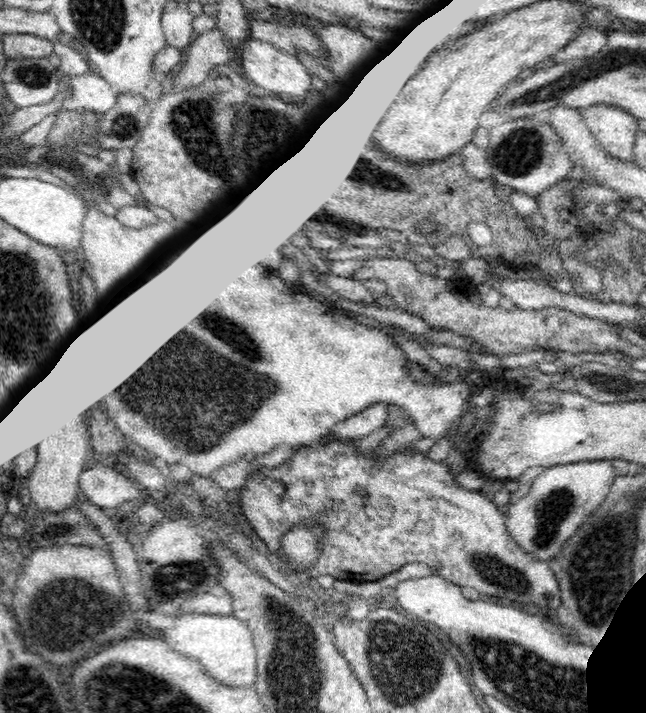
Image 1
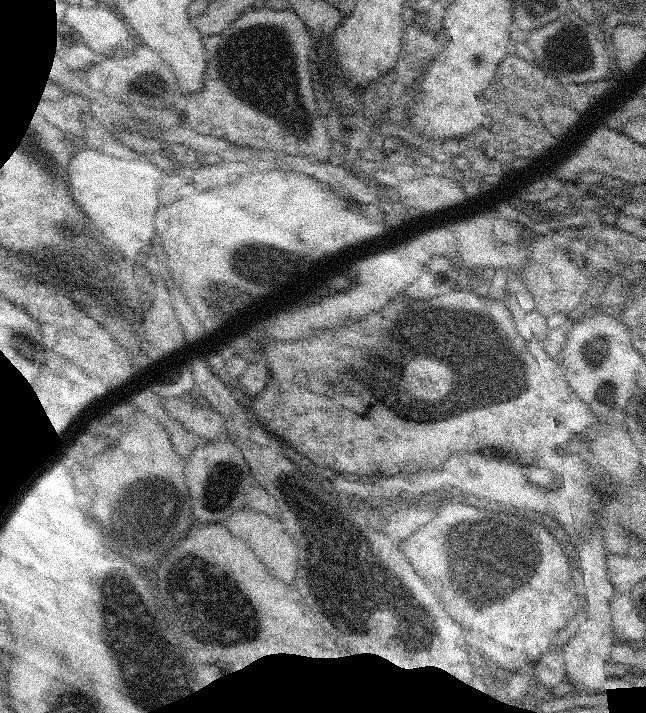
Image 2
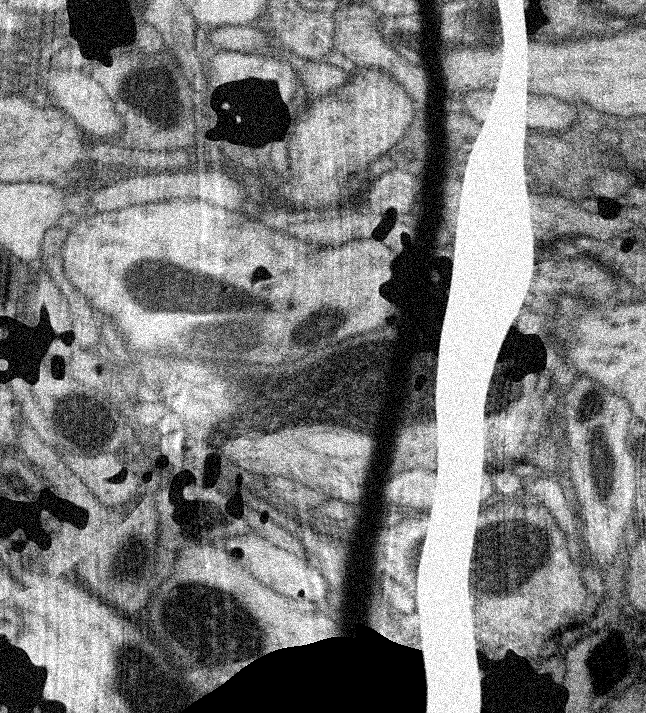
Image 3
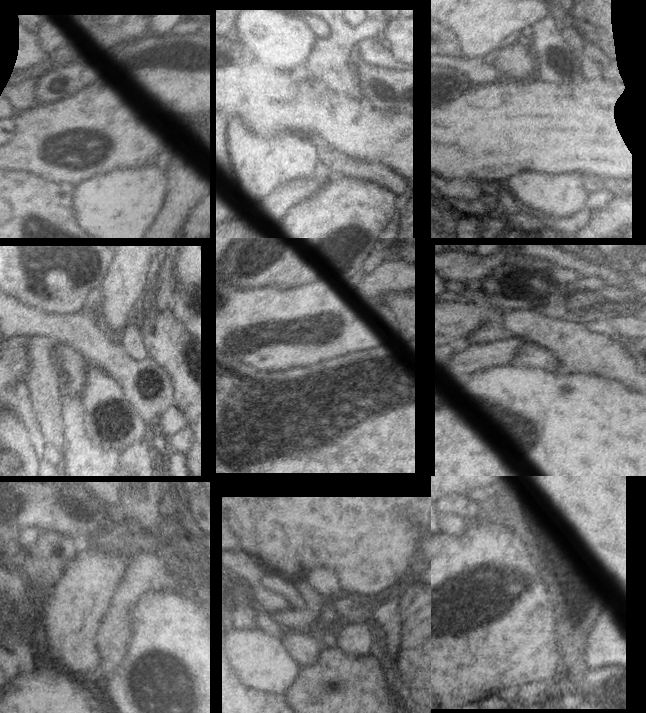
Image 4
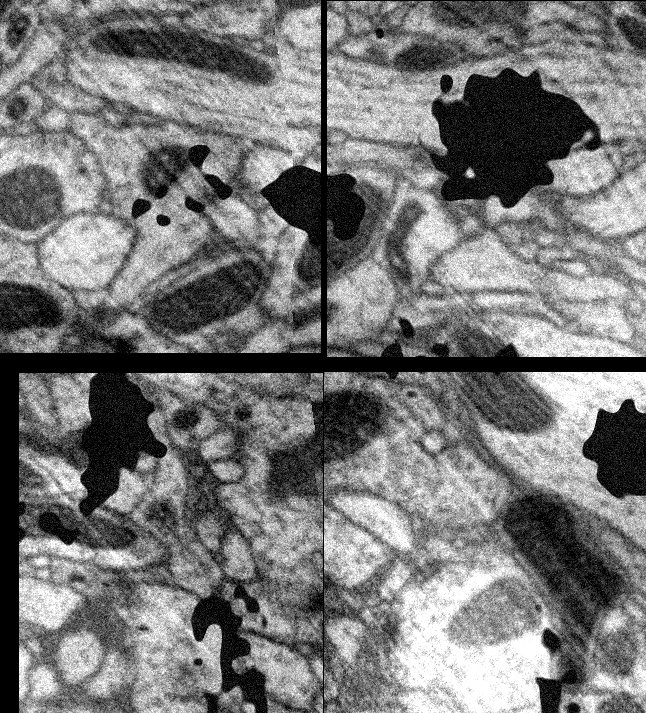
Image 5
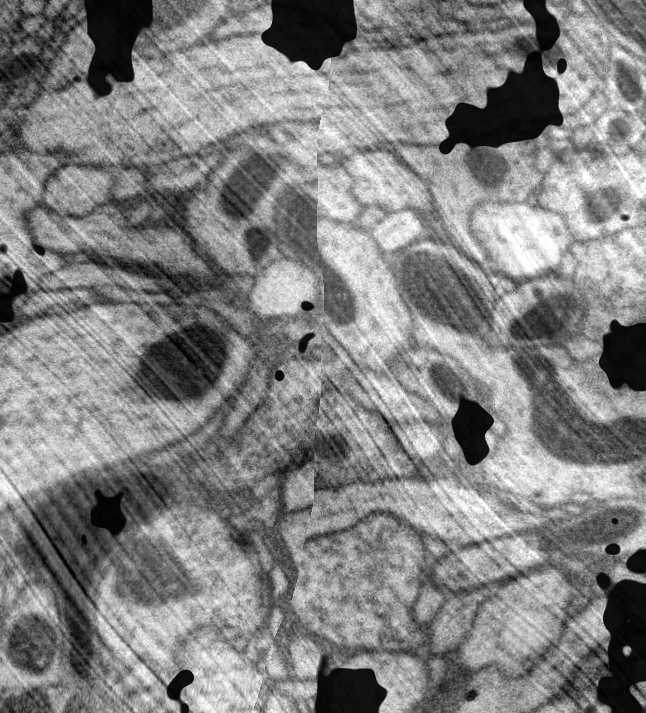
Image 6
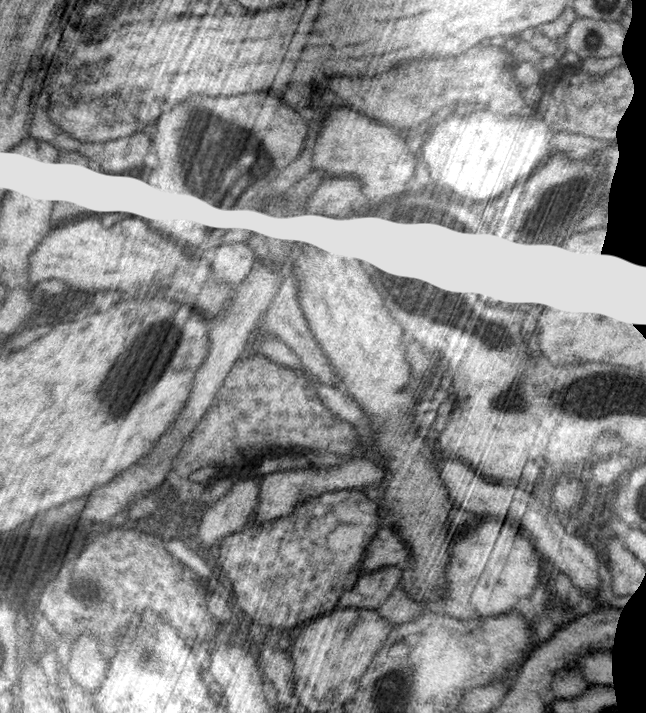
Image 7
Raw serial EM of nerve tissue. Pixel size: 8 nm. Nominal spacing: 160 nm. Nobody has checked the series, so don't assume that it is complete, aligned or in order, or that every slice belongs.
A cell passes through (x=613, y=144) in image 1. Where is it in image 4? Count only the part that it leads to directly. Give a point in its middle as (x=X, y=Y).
(x=562, y=196)

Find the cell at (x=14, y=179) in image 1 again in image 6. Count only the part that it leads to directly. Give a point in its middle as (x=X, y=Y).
(x=520, y=241)

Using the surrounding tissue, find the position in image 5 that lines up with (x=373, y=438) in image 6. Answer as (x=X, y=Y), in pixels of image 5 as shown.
(x=285, y=457)

